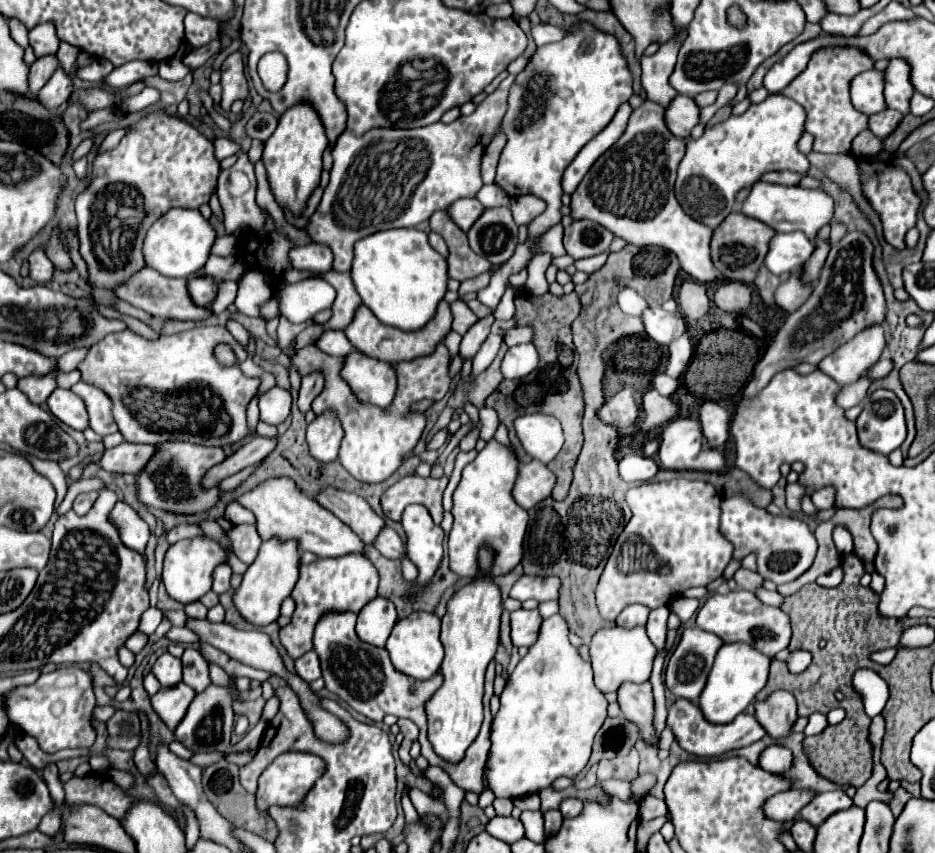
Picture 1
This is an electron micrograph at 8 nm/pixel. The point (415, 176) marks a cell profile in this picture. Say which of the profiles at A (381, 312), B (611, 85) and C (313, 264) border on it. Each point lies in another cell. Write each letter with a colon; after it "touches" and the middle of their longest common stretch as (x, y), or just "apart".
A: touches (372, 234)
B: touches (507, 100)
C: touches (331, 250)

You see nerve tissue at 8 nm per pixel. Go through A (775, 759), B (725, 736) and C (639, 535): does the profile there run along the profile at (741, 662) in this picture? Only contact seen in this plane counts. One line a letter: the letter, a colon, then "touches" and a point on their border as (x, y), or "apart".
A: apart
B: touches (712, 722)
C: apart

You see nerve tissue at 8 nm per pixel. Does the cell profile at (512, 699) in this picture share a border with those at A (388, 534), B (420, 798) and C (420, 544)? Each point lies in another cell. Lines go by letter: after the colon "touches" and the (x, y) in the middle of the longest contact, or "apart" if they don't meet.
A: apart
B: apart
C: apart

